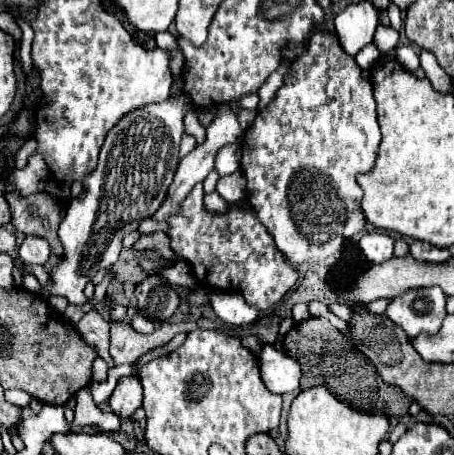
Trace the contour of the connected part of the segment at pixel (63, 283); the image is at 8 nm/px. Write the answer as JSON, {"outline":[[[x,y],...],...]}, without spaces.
{"outline":[[[187,95],[169,97],[163,103],[151,103],[147,107],[133,109],[131,113],[123,115],[117,121],[117,125],[107,133],[107,139],[101,147],[95,171],[91,171],[83,177],[83,193],[79,197],[71,199],[71,203],[67,207],[67,215],[63,219],[63,223],[59,225],[59,239],[63,243],[65,255],[51,273],[53,285],[43,291],[45,297],[63,295],[69,299],[71,305],[77,305],[77,307],[89,303],[89,299],[83,295],[83,287],[91,281],[91,277],[99,269],[109,269],[117,261],[119,251],[123,249],[123,245],[121,245],[123,237],[127,233],[131,233],[133,229],[137,229],[139,221],[149,219],[161,207],[161,201],[167,195],[167,187],[171,185],[175,169],[179,165],[179,141],[185,133],[183,119],[189,111],[193,111],[193,105],[189,103]]]}

